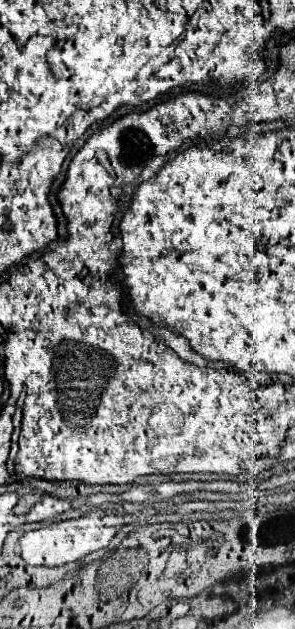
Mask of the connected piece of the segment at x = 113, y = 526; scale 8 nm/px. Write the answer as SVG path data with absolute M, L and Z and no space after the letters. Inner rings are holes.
M91 511L79 519L69 519L69 521L59 521L51 523L43 529L35 529L25 533L19 540L21 557L27 565L57 567L66 563L79 561L99 549L105 549L109 541L119 533L119 529L127 523L135 523L133 515L105 515L99 517L97 511ZM61 552L61 554L55 554Z

